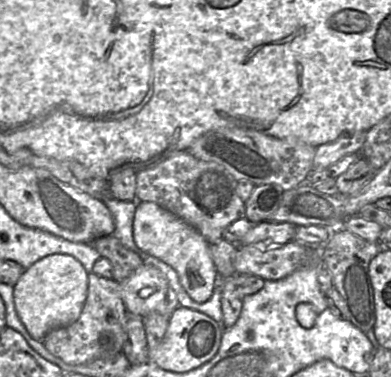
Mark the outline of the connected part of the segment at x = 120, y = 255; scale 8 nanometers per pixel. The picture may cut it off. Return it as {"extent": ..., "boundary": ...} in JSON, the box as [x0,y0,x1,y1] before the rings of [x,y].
{"extent":[89,234,143,282],"boundary":[[[113,234],[95,239],[89,245],[108,259],[112,265],[112,279],[121,282],[143,263],[140,256],[127,249]]]}

